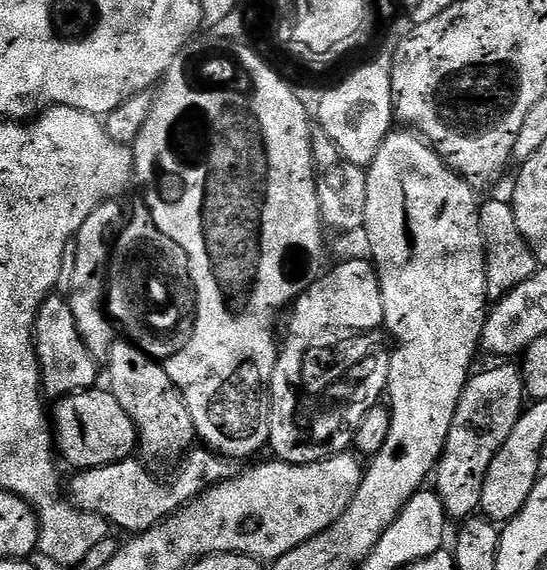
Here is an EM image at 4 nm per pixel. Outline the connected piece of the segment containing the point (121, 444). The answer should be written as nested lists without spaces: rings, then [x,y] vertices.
[[[106,388],[84,389],[82,393],[71,393],[58,398],[53,420],[53,445],[58,456],[72,465],[72,470],[96,469],[126,461],[136,452],[139,436],[133,419],[125,415],[125,407]]]

